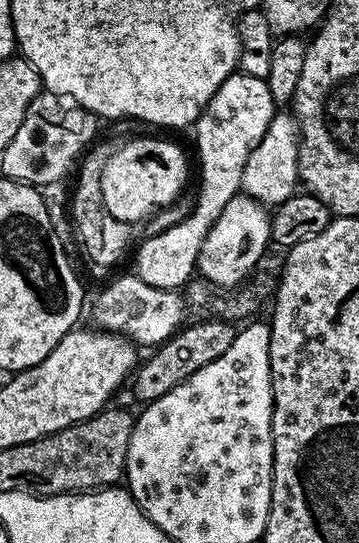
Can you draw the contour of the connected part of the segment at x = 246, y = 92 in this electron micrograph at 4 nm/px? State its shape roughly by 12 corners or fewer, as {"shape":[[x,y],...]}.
{"shape":[[233,73],[194,124],[196,208],[137,249],[134,274],[175,291],[241,190],[277,111],[265,80]]}

